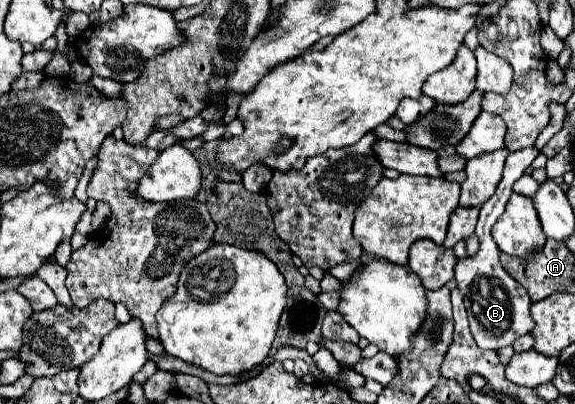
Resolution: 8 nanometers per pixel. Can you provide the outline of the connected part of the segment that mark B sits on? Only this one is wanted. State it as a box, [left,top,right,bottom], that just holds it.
[455,147,539,351]

